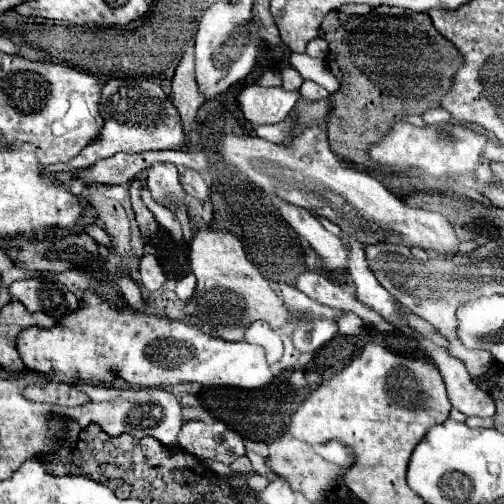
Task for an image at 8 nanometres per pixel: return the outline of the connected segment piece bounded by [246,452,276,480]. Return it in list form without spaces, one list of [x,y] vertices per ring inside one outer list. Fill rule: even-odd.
[[[248,452],[246,456],[250,458],[252,468],[254,468],[256,474],[260,474],[260,476],[264,476],[264,478],[268,478],[268,480],[274,480],[274,478],[276,478],[276,474],[266,466],[266,460],[264,460],[262,456],[258,456],[258,454],[254,454],[254,452]]]

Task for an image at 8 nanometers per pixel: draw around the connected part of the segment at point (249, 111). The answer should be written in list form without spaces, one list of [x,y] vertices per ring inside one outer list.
[[[248,84],[238,96],[246,120],[254,126],[282,122],[298,100],[298,90],[288,92],[284,88],[264,88],[260,84]]]

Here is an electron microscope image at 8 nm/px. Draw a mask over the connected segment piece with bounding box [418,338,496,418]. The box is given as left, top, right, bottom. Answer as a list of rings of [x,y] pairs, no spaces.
[[[418,338],[418,342],[424,348],[424,352],[438,366],[438,370],[442,374],[442,380],[446,384],[448,398],[450,398],[452,406],[458,408],[458,410],[462,410],[466,416],[492,418],[494,412],[496,412],[494,400],[472,382],[472,378],[466,372],[464,364],[460,360],[452,358],[446,352],[446,348],[440,348],[434,342],[430,342],[430,340]]]

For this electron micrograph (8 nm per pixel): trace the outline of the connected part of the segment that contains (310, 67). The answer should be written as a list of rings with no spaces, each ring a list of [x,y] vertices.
[[[292,54],[290,56],[290,64],[292,68],[296,68],[300,72],[300,76],[304,80],[312,80],[312,82],[318,82],[320,86],[324,86],[330,94],[338,90],[338,80],[332,76],[332,72],[328,70],[328,66],[318,60],[318,58],[312,58],[308,54]]]

